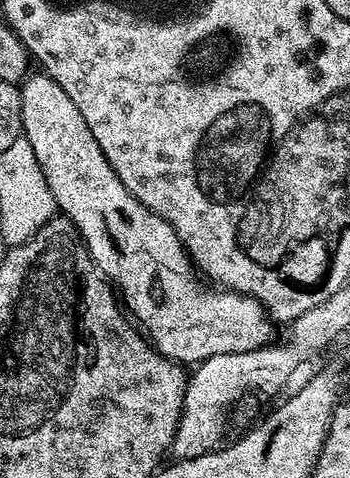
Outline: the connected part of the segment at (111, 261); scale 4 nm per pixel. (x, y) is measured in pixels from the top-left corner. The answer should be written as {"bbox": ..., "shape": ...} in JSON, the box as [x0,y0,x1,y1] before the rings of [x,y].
{"bbox":[21,72,277,364],"shape":[[[46,72],[38,73],[32,73],[21,86],[22,137],[27,138],[29,144],[33,144],[33,152],[37,152],[37,162],[45,172],[58,213],[75,225],[93,264],[117,291],[126,313],[142,327],[156,352],[180,364],[198,364],[209,360],[209,356],[249,352],[259,346],[270,346],[276,337],[277,326],[267,315],[266,308],[247,294],[238,294],[236,290],[226,288],[206,290],[199,283],[201,278],[197,267],[175,229],[161,216],[145,208],[145,204],[138,202],[129,188],[121,184],[117,172],[113,172],[109,160],[105,160],[101,144],[93,140],[89,124],[85,124],[85,119],[73,105],[73,100],[69,100],[65,88],[61,88],[61,84],[53,81]]]}

